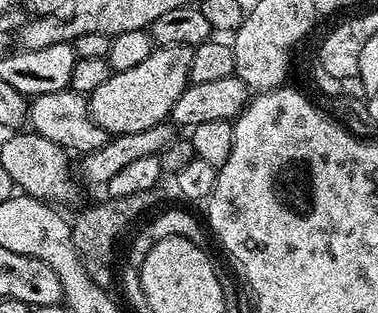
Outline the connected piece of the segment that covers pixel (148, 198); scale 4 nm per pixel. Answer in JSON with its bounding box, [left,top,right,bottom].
[71,189,162,291]

